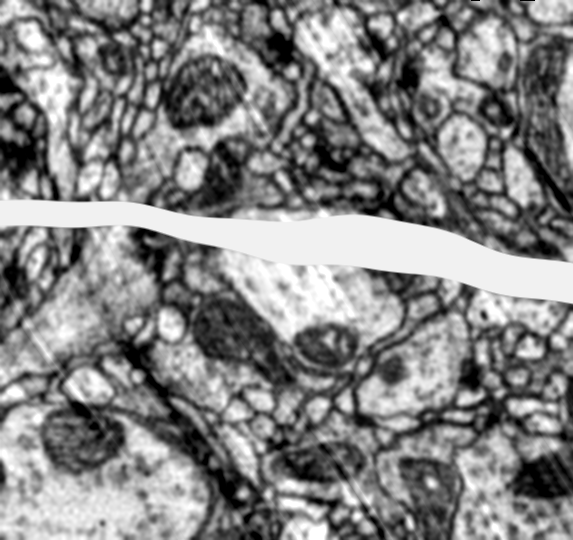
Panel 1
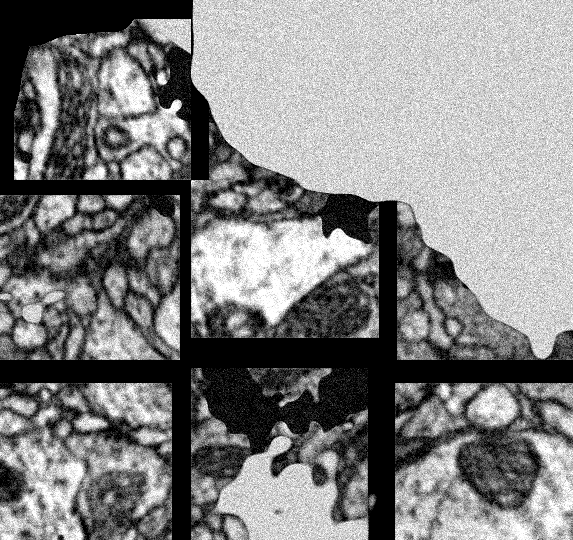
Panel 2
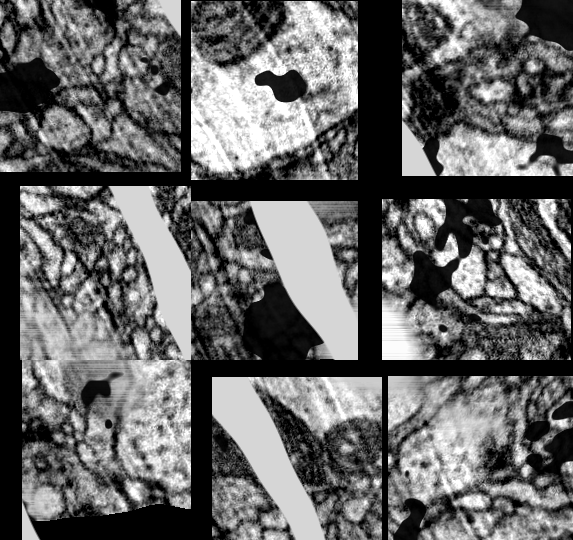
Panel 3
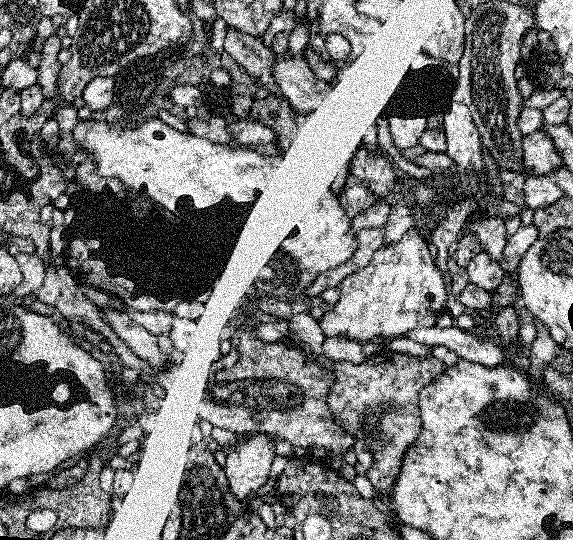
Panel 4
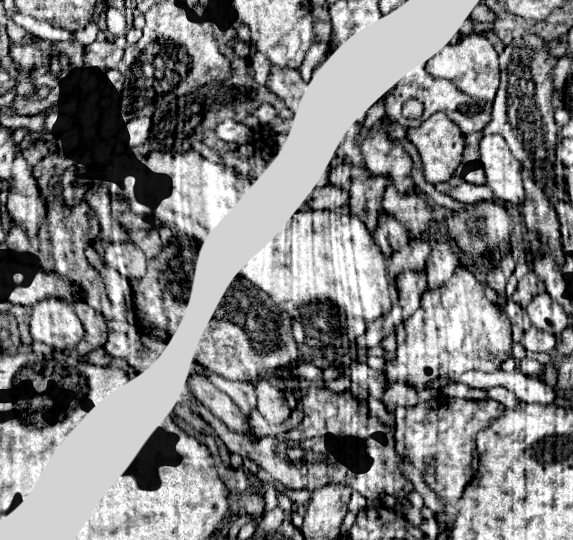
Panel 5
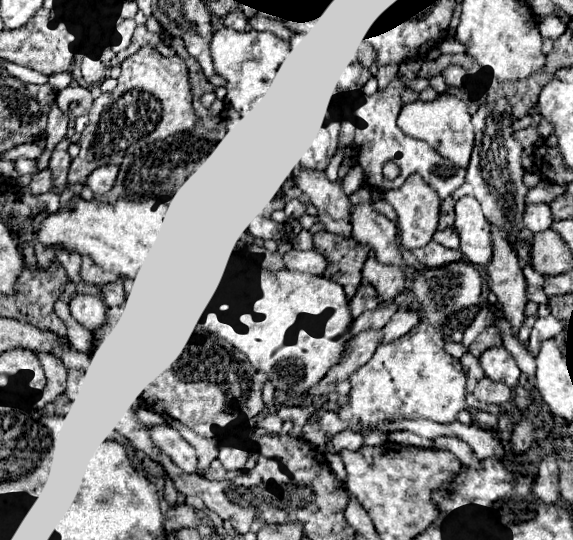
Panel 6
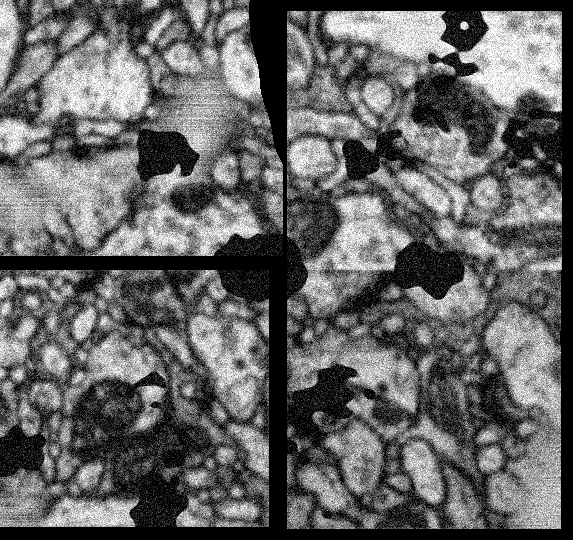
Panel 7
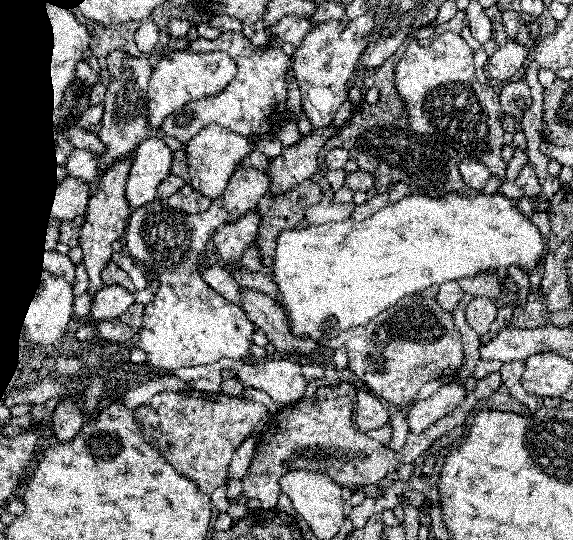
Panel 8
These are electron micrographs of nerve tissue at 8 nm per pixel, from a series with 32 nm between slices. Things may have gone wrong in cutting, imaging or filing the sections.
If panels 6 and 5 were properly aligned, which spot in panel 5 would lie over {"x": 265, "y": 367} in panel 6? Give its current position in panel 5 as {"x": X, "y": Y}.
{"x": 291, "y": 309}

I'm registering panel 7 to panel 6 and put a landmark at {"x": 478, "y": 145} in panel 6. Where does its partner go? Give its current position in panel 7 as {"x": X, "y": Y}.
{"x": 425, "y": 389}

